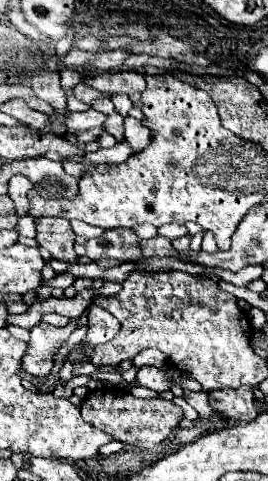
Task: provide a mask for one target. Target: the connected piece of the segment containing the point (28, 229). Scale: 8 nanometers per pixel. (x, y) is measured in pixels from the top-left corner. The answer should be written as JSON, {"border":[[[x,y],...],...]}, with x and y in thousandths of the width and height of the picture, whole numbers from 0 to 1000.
{"border":[[[104,447],[97,451],[75,451],[75,459],[60,468],[60,480],[82,493],[127,493],[127,455],[112,455]]]}

